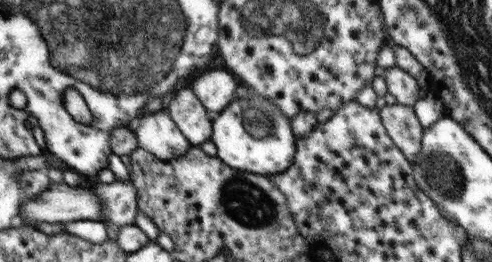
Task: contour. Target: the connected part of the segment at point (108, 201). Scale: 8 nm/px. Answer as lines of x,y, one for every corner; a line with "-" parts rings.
131,180
99,183
91,189
103,203
104,219
101,221
106,226
119,229
134,224
138,211
138,196

